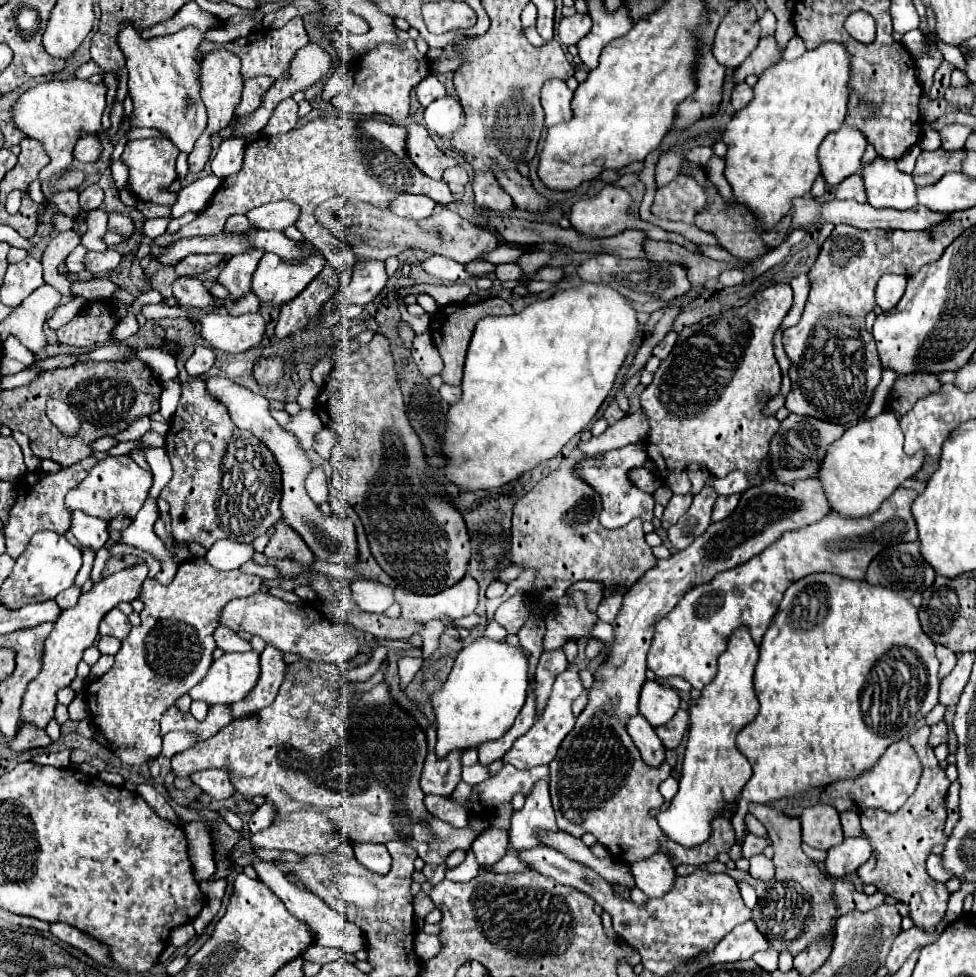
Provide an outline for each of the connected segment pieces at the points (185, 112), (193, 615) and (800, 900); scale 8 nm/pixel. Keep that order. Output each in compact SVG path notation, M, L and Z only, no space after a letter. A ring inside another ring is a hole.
M123 21L119 29L119 49L125 55L127 61L127 71L129 71L129 95L133 99L133 111L135 115L131 117L131 125L137 127L155 127L167 133L169 141L173 141L181 151L193 151L195 141L201 137L201 133L207 127L207 111L205 103L201 99L201 61L197 59L197 49L205 41L215 41L215 43L229 43L231 37L225 33L225 27L219 29L209 29L209 31L197 31L195 27L185 27L173 35L165 37L153 37L153 39L143 39L141 29L137 29L133 23Z
M191 559L179 565L179 571L169 585L161 585L155 579L145 579L141 587L139 599L145 603L141 611L141 623L123 639L125 647L139 647L137 653L117 653L115 665L97 681L93 681L85 689L85 699L89 701L93 723L97 729L105 735L107 747L127 765L147 765L149 759L157 759L161 755L161 737L159 737L159 721L163 713L177 703L179 697L187 695L193 685L197 685L207 669L213 663L213 631L217 629L217 617L221 613L221 607L237 597L249 597L255 591L261 589L263 579L257 575L247 575L241 569L235 571L217 571L211 567L205 559Z
M749 803L749 813L753 813L767 829L773 849L775 849L775 877L769 881L757 881L745 871L727 871L737 883L745 881L757 891L757 907L753 909L753 921L757 929L769 939L773 949L791 951L797 955L803 951L813 939L825 935L839 915L849 911L867 911L883 903L885 895L879 891L873 895L865 895L855 887L853 881L843 877L831 877L821 873L821 869L801 851L801 825L795 817L783 817L783 811L777 811L771 805ZM791 859L791 861L789 861ZM797 871L797 873L795 873Z

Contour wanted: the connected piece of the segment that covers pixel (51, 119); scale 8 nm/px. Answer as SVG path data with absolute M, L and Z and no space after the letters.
M67 79L67 81L43 81L29 91L25 91L15 103L11 111L11 119L15 127L31 139L37 139L47 155L51 157L49 169L39 173L41 183L53 183L61 177L73 161L73 147L79 139L81 131L101 131L101 113L105 109L105 85L93 85L89 81Z

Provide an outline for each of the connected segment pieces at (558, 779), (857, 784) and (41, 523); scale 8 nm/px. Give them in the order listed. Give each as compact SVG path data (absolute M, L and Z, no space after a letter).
M769 479L759 487L747 489L733 515L721 523L709 525L709 529L687 549L673 553L669 559L661 559L657 567L631 585L629 595L623 597L621 611L613 621L615 641L609 647L609 659L595 671L595 683L589 689L589 703L577 717L577 723L565 737L565 743L561 743L557 759L549 765L551 799L557 813L557 827L561 831L575 837L593 833L597 841L609 849L613 859L627 865L649 859L655 853L667 855L673 867L681 863L703 865L715 861L717 853L729 851L735 843L735 831L729 819L713 819L713 833L705 843L683 847L671 841L649 815L651 809L663 805L659 785L671 775L671 765L647 765L625 731L625 719L629 715L637 715L639 693L647 681L645 655L653 639L653 623L665 617L693 587L709 583L717 573L733 569L763 553L785 531L817 523L829 513L831 505L819 479L805 479L787 485Z
M901 739L889 745L885 753L879 757L879 761L871 769L863 771L859 777L843 779L843 781L835 781L833 785L827 785L827 789L821 793L821 801L835 807L837 811L849 810L861 814L865 809L885 809L893 813L915 791L919 775L921 775L921 763L915 751L909 747L907 739Z
M87 457L87 459L83 459L83 461L79 461L79 463L71 465L71 467L61 469L55 475L47 475L47 473L39 473L39 471L37 473L27 473L15 485L15 489L17 489L17 501L15 501L15 505L13 505L11 513L9 513L9 523L5 527L7 553L13 559L17 559L25 551L25 547L27 547L29 539L33 537L33 533L49 529L49 531L55 531L55 533L63 535L69 529L69 509L65 509L63 499L65 499L67 491L73 485L79 485L87 477L87 473L91 471L91 467L95 463L97 463L95 457L93 459Z

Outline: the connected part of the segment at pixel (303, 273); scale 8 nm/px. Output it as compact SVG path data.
M313 247L313 253L309 253L307 257L303 257L301 261L283 261L279 255L273 255L273 253L265 253L257 265L257 271L253 273L253 291L257 293L257 297L261 299L261 305L265 303L273 303L273 305L283 305L291 299L295 299L311 281L313 277L327 265L327 259L325 255Z

